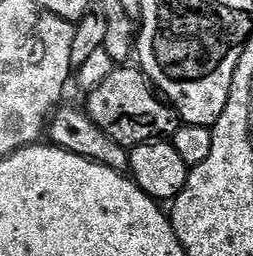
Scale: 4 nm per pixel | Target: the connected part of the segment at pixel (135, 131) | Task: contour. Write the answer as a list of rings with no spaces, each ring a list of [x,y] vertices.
[[[129,67],[114,68],[113,73],[107,75],[107,79],[103,79],[103,83],[88,90],[87,112],[89,118],[107,136],[115,139],[115,143],[126,147],[142,145],[148,141],[173,138],[179,126],[177,110],[170,107],[158,96],[149,78],[141,72],[140,68],[125,68]]]

